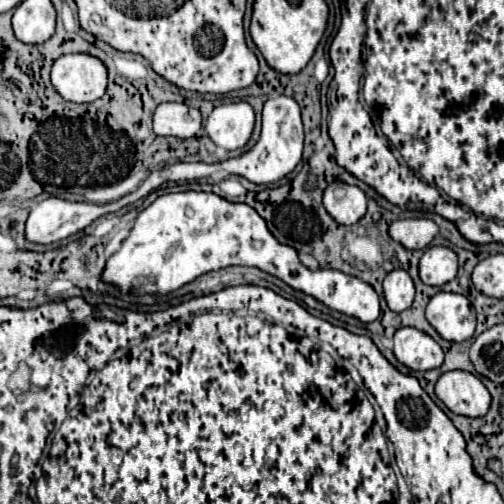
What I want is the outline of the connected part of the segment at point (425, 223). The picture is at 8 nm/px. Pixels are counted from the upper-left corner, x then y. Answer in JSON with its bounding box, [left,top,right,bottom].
[388,218,438,250]

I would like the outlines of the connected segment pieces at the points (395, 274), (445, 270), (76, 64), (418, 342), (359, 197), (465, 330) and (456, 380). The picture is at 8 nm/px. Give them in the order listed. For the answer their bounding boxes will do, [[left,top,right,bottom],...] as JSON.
[[384,270,414,312],[420,246,458,286],[50,54,108,104],[394,328,444,370],[324,182,366,226],[426,292,476,342],[436,370,492,418]]

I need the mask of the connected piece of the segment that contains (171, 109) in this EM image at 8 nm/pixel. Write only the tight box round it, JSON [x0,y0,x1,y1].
[154,102,200,138]

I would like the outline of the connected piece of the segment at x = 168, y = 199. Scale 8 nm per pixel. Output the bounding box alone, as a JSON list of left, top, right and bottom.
[102,192,380,324]

